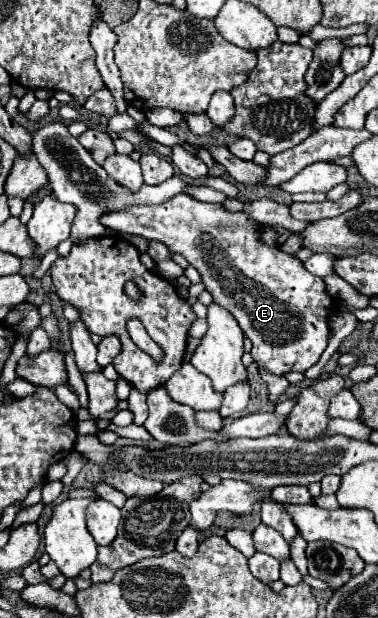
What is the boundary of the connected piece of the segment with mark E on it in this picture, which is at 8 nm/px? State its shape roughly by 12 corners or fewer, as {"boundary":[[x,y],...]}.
{"boundary":[[184,194],[108,212],[166,244],[254,362],[306,372],[340,308],[246,212]]}

